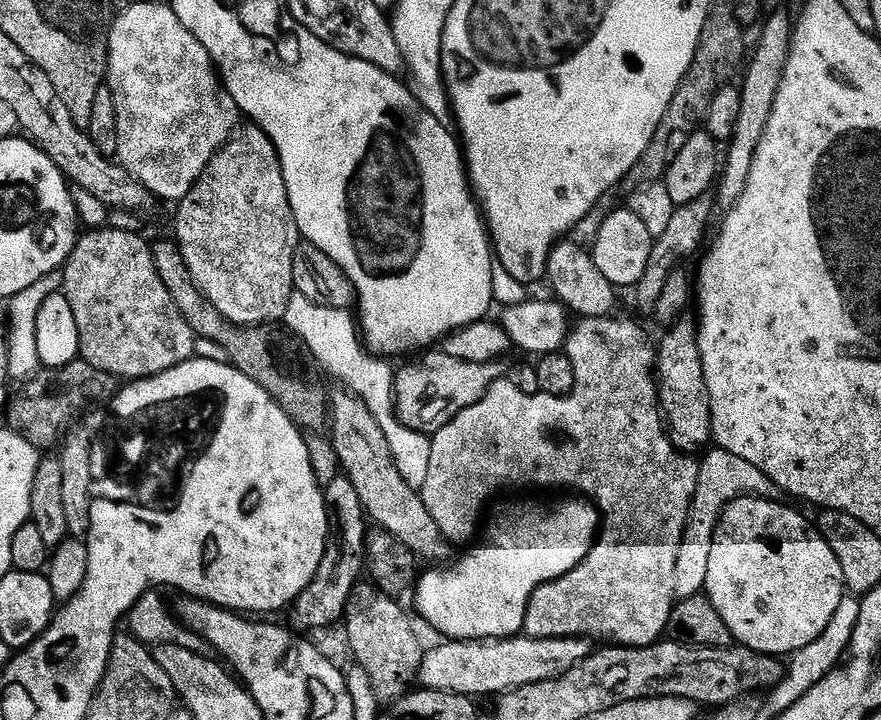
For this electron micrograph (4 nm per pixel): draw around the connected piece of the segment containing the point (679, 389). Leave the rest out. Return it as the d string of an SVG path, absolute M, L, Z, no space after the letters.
M681 318L667 329L668 332L661 340L658 340L656 348L656 390L660 397L660 410L666 425L668 439L677 452L696 454L696 451L712 440L712 407L708 397L708 387L704 377L702 366L702 354L700 353L700 334L695 319Z

